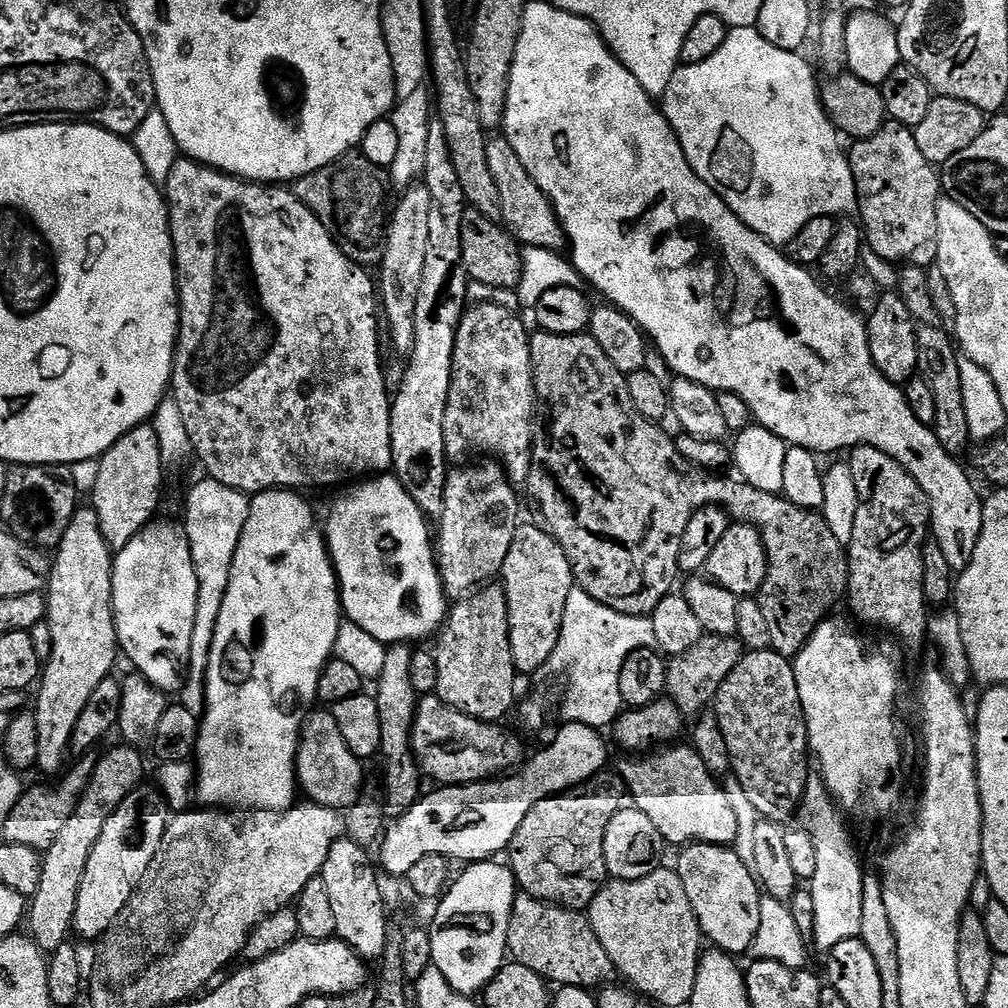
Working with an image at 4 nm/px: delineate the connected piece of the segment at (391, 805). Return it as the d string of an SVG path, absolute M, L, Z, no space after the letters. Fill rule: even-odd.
M407 643L386 647L386 662L382 674L374 682L374 697L381 718L381 746L379 755L384 756L384 788L388 791L386 808L389 813L401 814L413 808L422 795L422 773L412 753L412 722L416 717L418 695L410 682L410 660L413 649Z

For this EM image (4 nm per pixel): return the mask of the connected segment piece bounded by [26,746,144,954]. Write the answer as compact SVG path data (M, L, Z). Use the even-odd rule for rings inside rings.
M119 746L112 748L103 757L97 759L92 776L88 780L86 790L66 826L62 826L54 846L50 846L42 854L41 882L37 892L31 897L30 907L26 912L26 928L32 940L45 952L51 954L62 946L73 931L72 923L78 906L78 890L82 886L82 874L86 874L86 862L90 858L90 850L94 850L94 842L102 835L102 826L106 826L106 818L118 810L120 803L135 788L141 787L144 776L144 760L140 757L141 749L136 746Z

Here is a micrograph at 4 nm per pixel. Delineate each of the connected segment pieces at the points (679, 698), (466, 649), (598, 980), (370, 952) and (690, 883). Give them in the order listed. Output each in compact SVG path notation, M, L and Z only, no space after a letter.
M701 636L690 650L671 657L666 667L666 696L678 706L685 718L700 716L715 701L722 682L726 682L726 674L738 666L738 662L745 654L745 647L736 636Z
M492 582L475 592L457 599L451 605L442 631L435 641L437 662L437 688L435 695L448 707L467 716L489 722L503 721L503 716L513 708L516 700L518 673L510 654L508 607L504 589Z
M517 895L510 914L507 955L515 963L534 970L543 980L565 988L599 989L617 975L610 954L598 942L598 934L590 926L583 911L557 908L532 896Z
M341 838L330 846L330 854L322 873L326 891L330 893L330 906L334 910L336 936L351 946L353 952L365 961L380 958L386 946L386 928L390 913L380 901L380 884L376 881L377 865L368 857L369 849L363 844Z
M689 843L679 849L680 857L674 863L674 870L682 878L682 886L686 886L686 898L690 898L690 906L694 906L694 914L698 918L703 939L708 940L713 949L727 952L733 958L748 954L752 943L758 935L762 913L762 889L749 861L736 853L737 849L723 844Z

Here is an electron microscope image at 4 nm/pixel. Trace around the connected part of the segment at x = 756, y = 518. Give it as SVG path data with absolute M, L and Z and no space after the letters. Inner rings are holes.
M539 330L533 331L531 333L528 345L530 346L530 358L532 359L532 378L533 384L536 387L536 398L541 405L544 404L548 407L548 429L544 433L537 435L532 441L532 468L528 471L528 479L526 481L526 489L528 488L528 496L532 499L532 504L536 507L536 517L534 517L535 523L542 529L546 534L550 534L550 538L554 538L558 542L558 546L562 546L562 550L566 554L566 558L570 562L572 567L572 579L575 583L583 590L586 594L590 594L590 598L594 598L598 602L602 602L602 606L610 606L610 610L618 610L618 614L630 614L631 616L647 616L651 617L652 612L658 606L658 602L662 602L662 598L669 595L673 591L672 583L675 582L676 576L678 577L678 554L680 553L680 539L684 537L684 531L686 526L690 522L690 518L699 508L709 507L713 502L719 502L726 509L729 517L733 521L743 522L746 524L753 524L755 528L760 531L760 536L764 540L764 549L768 552L768 576L764 579L764 585L760 588L758 593L758 599L760 602L760 609L762 610L763 616L766 617L766 623L770 625L770 638L772 639L771 649L778 654L789 658L795 658L797 654L802 650L802 646L812 637L812 631L814 631L818 625L829 615L828 612L836 603L843 601L845 599L846 593L848 591L848 553L846 551L845 545L838 542L838 538L834 538L833 532L830 530L830 526L824 521L823 515L819 511L811 512L808 508L799 508L796 504L791 504L788 499L783 495L777 494L775 492L763 492L758 490L754 486L745 484L743 480L739 478L733 478L733 480L720 480L719 475L713 474L711 472L705 472L704 469L700 468L696 464L692 464L686 458L682 458L682 454L678 454L676 449L675 439L670 435L667 436L663 432L661 425L659 423L642 418L642 414L638 414L638 410L634 410L634 402L630 402L630 390L628 389L628 378L625 373L618 370L618 366L614 366L614 362L610 362L610 358L606 358L606 350L602 350L602 346L598 346L598 342L594 342L594 338L591 334L581 334L578 336L563 336L562 334L550 334L549 332L542 332Z

